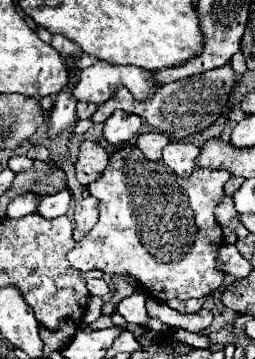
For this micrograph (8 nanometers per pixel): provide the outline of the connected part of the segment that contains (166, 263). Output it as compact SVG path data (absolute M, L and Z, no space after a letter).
M127 144L127 148L121 148L121 150L117 150L115 154L111 154L111 160L109 160L109 166L107 166L107 170L103 172L103 176L95 182L95 184L89 184L87 186L87 190L89 190L89 194L91 196L95 196L95 198L99 198L99 220L97 220L97 224L93 226L93 230L89 232L89 236L85 236L83 240L79 240L77 244L75 244L75 248L67 254L67 260L71 262L71 266L75 266L75 268L79 268L79 270L93 270L93 268L97 268L97 270L101 270L101 272L105 272L105 274L131 274L131 276L135 276L137 278L137 282L139 282L139 286L141 288L145 288L153 298L157 298L157 300L161 300L161 302L167 302L167 300L173 300L173 298L177 298L177 300L187 300L187 298L201 298L201 296L205 296L205 294L211 294L211 292L215 292L217 288L221 288L221 284L223 284L223 278L225 278L225 272L221 272L221 270L217 270L217 252L219 252L219 248L225 244L225 236L223 236L223 228L221 228L221 224L217 222L217 218L215 218L215 208L221 204L221 200L225 198L225 190L223 190L223 186L225 186L225 182L231 178L231 174L229 172L223 172L223 170L209 170L209 168L195 168L195 172L191 174L191 178L179 178L179 176L175 176L175 172L171 172L171 168L167 168L163 162L151 162L151 160L147 160L141 152L139 152L139 148L135 146L135 144Z

